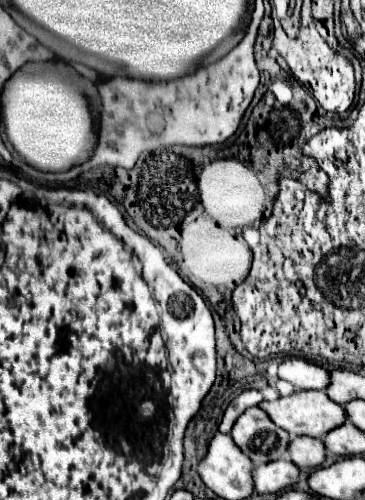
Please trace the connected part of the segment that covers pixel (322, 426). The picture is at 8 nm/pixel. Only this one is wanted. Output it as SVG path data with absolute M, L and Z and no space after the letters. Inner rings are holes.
M298 390L286 398L278 398L272 402L264 400L264 404L258 404L258 408L262 408L268 414L268 418L278 428L284 428L290 436L312 436L312 438L322 440L332 428L346 422L344 408L340 404L332 402L324 390Z

